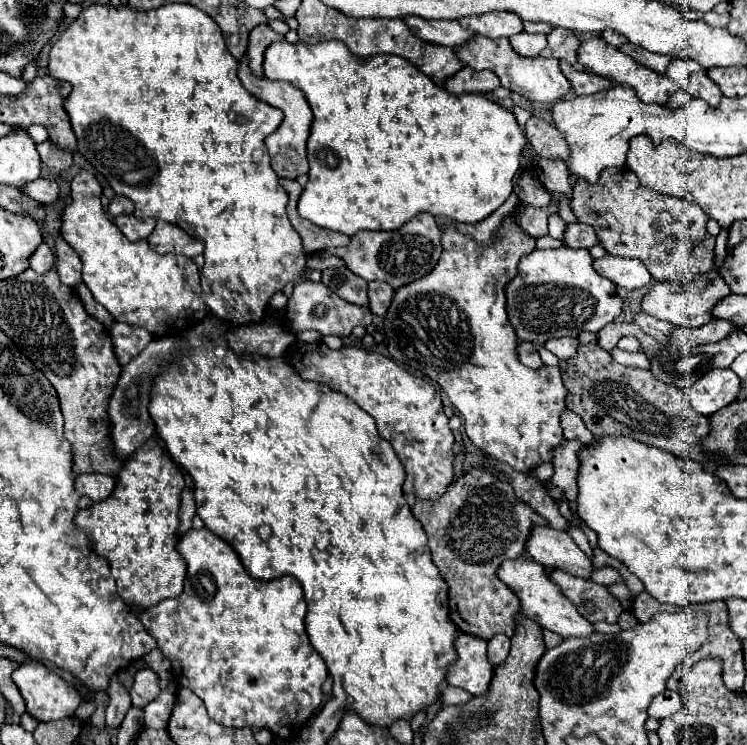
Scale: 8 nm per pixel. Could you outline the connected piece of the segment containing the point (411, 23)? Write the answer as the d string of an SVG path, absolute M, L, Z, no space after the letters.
M404 17L404 23L422 41L432 41L434 45L444 47L458 47L474 35L472 31L460 27L458 21L424 21L422 17Z

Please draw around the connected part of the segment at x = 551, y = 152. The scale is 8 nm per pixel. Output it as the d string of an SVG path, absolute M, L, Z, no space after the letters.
M532 117L524 127L528 141L532 145L532 153L544 155L544 157L560 157L566 161L568 157L568 145L564 145L564 139L560 137L560 131L552 123L544 123L536 117Z

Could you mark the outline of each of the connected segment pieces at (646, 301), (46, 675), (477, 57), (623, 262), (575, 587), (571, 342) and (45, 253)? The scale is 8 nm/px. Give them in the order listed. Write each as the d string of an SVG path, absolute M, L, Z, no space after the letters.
M720 275L708 277L708 281L696 281L696 285L668 285L668 283L654 283L650 291L642 299L642 311L648 315L668 321L680 327L698 327L712 321L712 305L722 301L730 293L728 285Z
M28 661L24 665L20 665L14 673L12 673L12 679L14 683L18 685L24 701L26 701L26 707L28 707L28 713L36 719L36 721L56 721L56 719L64 719L64 717L72 717L74 711L78 709L78 705L82 703L78 691L66 683L62 677L54 675L52 671L48 671L40 661Z
M474 35L472 41L468 41L466 45L454 49L456 57L460 61L464 61L466 65L470 65L476 71L482 69L490 69L492 73L498 75L502 87L520 93L522 97L530 99L530 101L540 101L540 103L556 103L560 99L566 97L566 93L572 89L568 85L568 79L560 73L558 69L558 59L556 57L522 57L518 55L512 47L510 41L500 37L500 39L488 39L482 35Z
M604 255L594 261L594 269L598 275L610 279L614 285L624 289L640 289L650 285L652 275L648 269L636 259L624 259L616 255Z
M552 571L548 577L562 589L562 593L576 605L578 613L590 623L618 621L618 615L622 613L622 605L606 587L592 583L588 579L572 577L564 571Z
M560 337L560 339L552 339L552 341L546 341L546 349L552 351L558 359L570 359L576 355L578 351L578 345L580 341L576 337Z
M42 243L42 245L30 255L28 265L30 265L30 269L34 269L36 273L46 273L46 271L50 271L50 269L54 267L54 253L52 253L52 249L50 249L46 243Z

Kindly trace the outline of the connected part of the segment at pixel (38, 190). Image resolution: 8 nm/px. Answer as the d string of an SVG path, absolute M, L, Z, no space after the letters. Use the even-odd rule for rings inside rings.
M36 179L26 183L24 187L20 187L20 191L24 195L28 195L30 199L38 201L38 203L54 203L58 199L58 185L50 179Z

